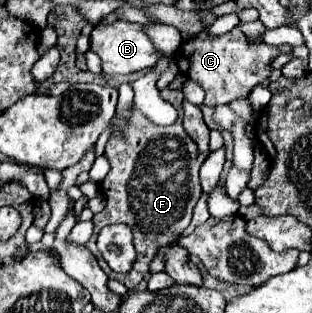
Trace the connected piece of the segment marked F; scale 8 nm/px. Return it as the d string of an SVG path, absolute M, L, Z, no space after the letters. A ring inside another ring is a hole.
M138 110L132 112L130 124L124 130L124 136L110 138L106 144L106 158L110 160L110 172L102 182L102 192L106 196L106 208L92 218L94 222L94 234L88 240L86 248L98 258L102 270L114 278L126 284L128 290L134 290L144 276L150 270L150 262L156 256L160 246L166 246L168 242L174 242L190 224L192 210L200 198L200 178L198 170L206 156L200 156L196 150L196 144L182 128L182 118L172 126L156 126L146 116L142 116ZM110 224L128 224L134 232L134 246L138 252L138 260L130 274L116 276L102 258L96 248L98 232L104 226Z

